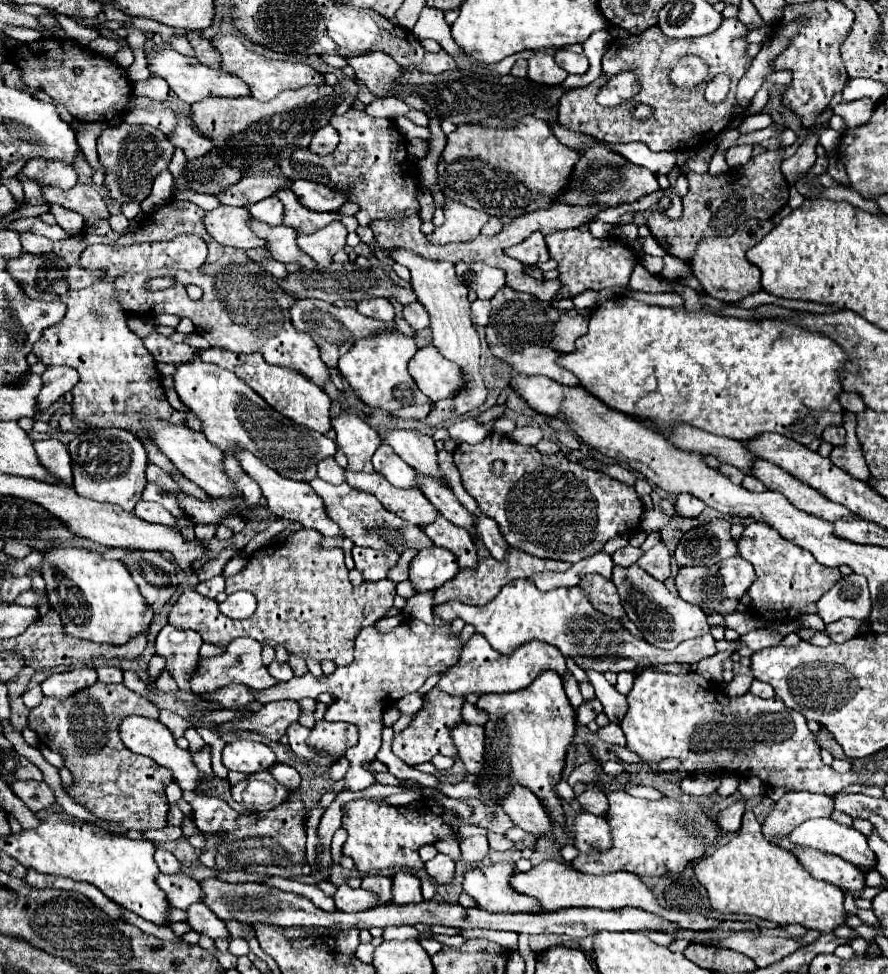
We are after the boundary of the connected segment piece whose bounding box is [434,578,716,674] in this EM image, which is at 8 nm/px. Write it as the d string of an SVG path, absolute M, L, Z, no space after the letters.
M530 578L512 580L512 584L506 584L500 590L500 594L484 606L446 602L442 604L442 608L434 608L434 612L446 622L454 618L462 618L464 622L472 624L476 632L480 632L490 642L490 646L498 652L508 654L528 640L542 640L560 648L562 654L574 658L574 662L580 668L594 668L598 672L612 670L620 674L620 672L634 670L638 664L642 666L668 664L668 662L696 664L702 658L716 654L714 638L710 632L694 640L684 640L674 650L660 650L648 644L646 640L634 638L626 628L622 628L618 622L604 616L602 612L596 612L578 586L554 588L550 592L542 592L536 588L536 584Z

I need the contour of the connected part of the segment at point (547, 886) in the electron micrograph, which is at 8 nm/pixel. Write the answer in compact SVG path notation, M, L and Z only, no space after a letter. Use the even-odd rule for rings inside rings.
M546 860L534 868L530 868L528 872L514 872L510 878L510 886L526 896L532 896L534 900L538 900L540 910L544 912L556 912L562 908L600 908L600 910L616 910L616 908L626 908L626 906L636 906L642 910L648 910L652 914L658 914L666 920L678 922L684 928L692 928L692 930L710 930L712 928L712 918L704 918L700 914L674 914L672 910L664 910L658 906L658 902L654 900L652 892L644 886L644 882L628 872L618 872L618 874L606 874L606 876L590 876L590 874L582 874L578 870L574 870L568 864L562 862L554 862L554 860Z

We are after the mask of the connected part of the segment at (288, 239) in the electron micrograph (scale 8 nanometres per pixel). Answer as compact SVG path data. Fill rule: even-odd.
M250 220L252 230L262 236L266 240L266 248L270 250L272 258L284 264L296 264L300 268L308 268L308 270L318 270L318 264L306 256L306 252L302 252L296 246L296 230L290 226L270 226L258 220Z

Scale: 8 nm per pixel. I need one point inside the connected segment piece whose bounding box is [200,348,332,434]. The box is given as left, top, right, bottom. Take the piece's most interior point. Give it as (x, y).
(295, 396)

